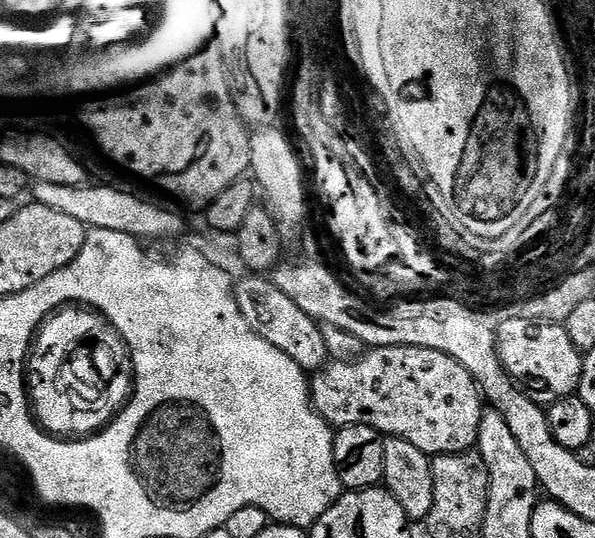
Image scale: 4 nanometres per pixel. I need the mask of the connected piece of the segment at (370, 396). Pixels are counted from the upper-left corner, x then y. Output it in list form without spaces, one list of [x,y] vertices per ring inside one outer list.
[[[374,347],[363,353],[355,361],[329,362],[311,380],[312,406],[329,427],[366,425],[385,437],[410,441],[430,457],[475,448],[486,403],[474,377],[454,357],[417,347]]]

